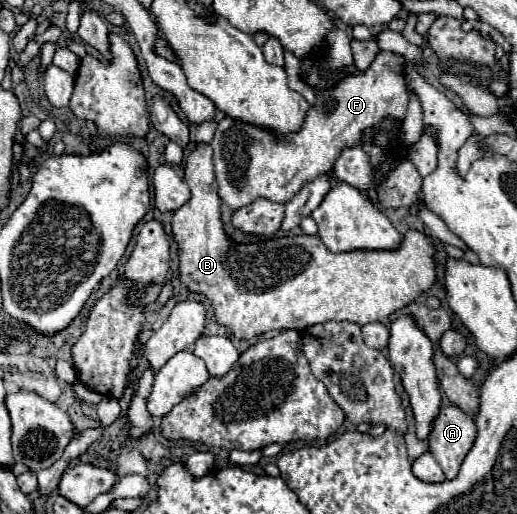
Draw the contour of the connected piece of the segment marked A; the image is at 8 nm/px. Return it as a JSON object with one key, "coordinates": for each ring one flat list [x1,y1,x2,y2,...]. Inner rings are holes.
{"coordinates":[[446,406,432,422,432,432,428,436,430,452,444,470,446,478,458,476,460,464,470,452,476,440,476,424,460,408]]}

